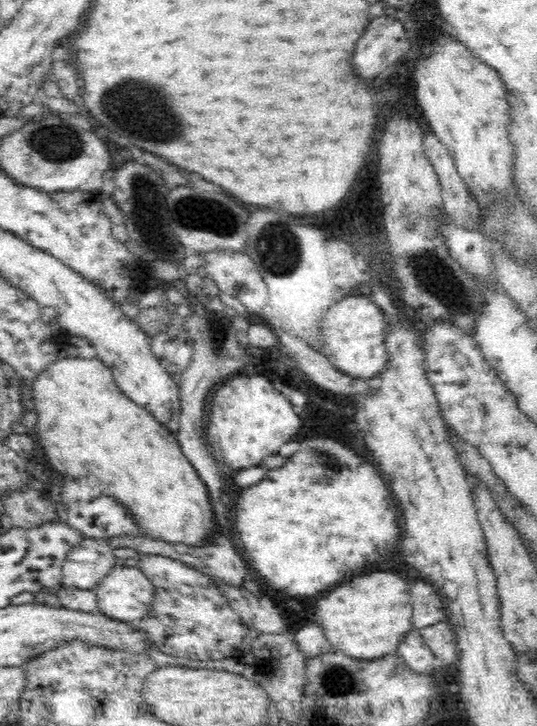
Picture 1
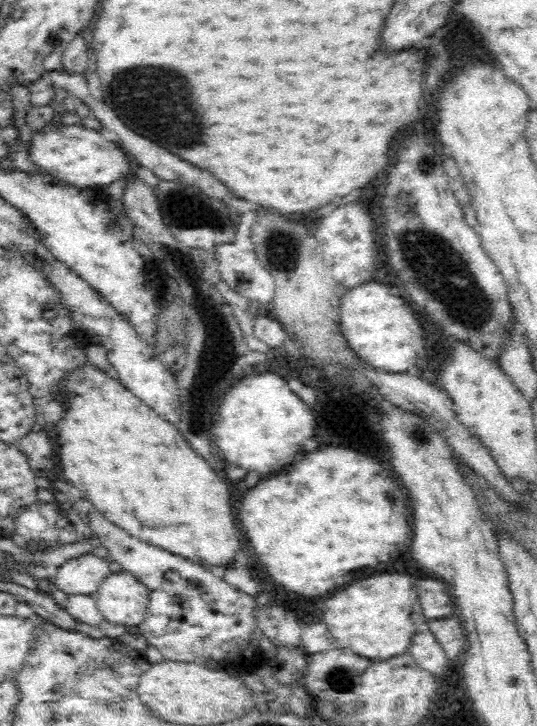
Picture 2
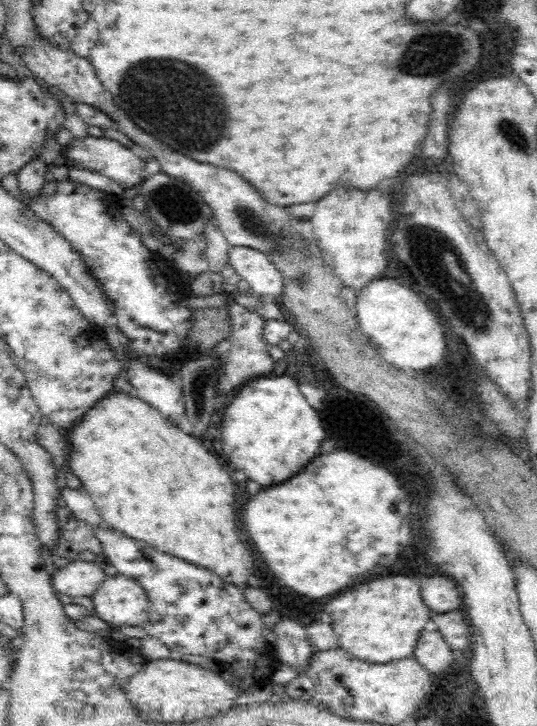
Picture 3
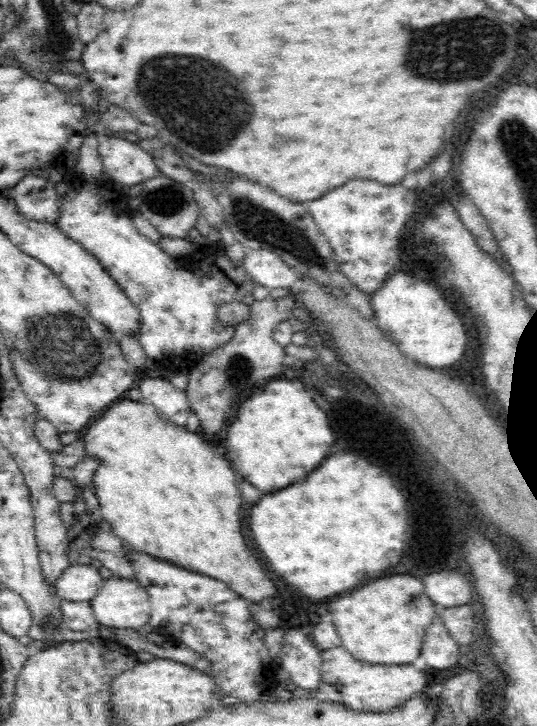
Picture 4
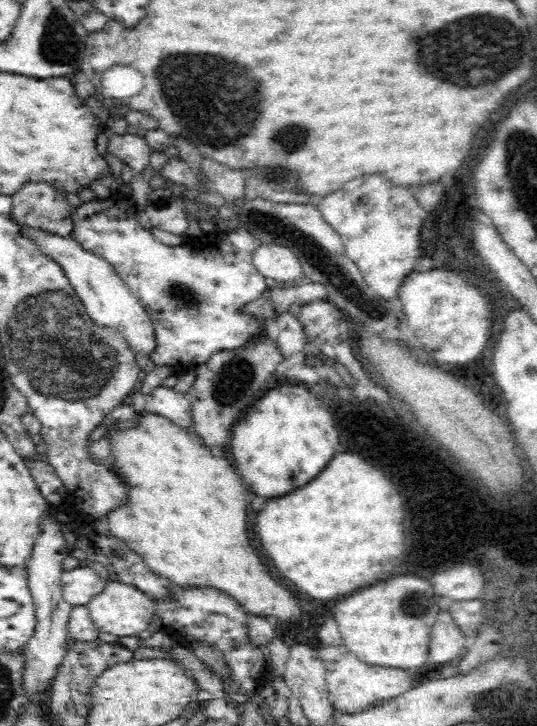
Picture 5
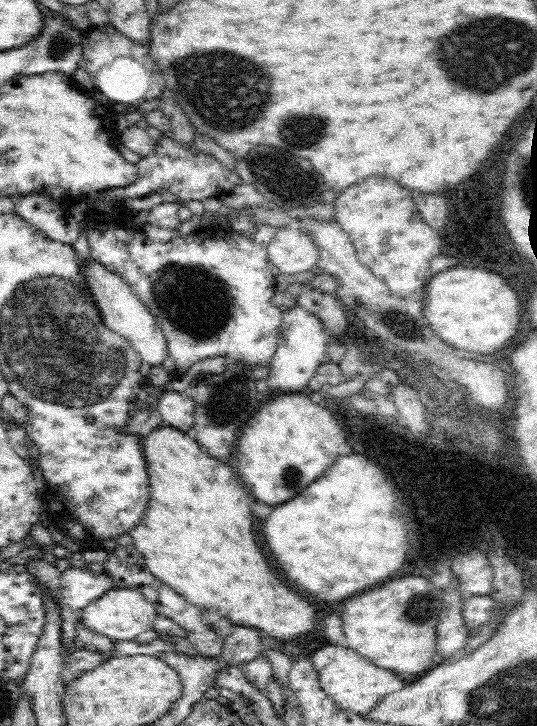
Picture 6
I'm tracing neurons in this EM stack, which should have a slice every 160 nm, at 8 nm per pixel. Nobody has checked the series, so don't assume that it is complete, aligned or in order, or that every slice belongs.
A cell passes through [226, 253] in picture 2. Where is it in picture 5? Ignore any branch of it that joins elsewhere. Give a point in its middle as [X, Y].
[278, 263]

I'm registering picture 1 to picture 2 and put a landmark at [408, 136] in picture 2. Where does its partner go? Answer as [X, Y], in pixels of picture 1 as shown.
[406, 137]

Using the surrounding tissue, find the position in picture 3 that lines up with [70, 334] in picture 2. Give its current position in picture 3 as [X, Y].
[70, 334]

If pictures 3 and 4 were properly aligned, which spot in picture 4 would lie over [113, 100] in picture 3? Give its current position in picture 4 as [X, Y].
[113, 100]

